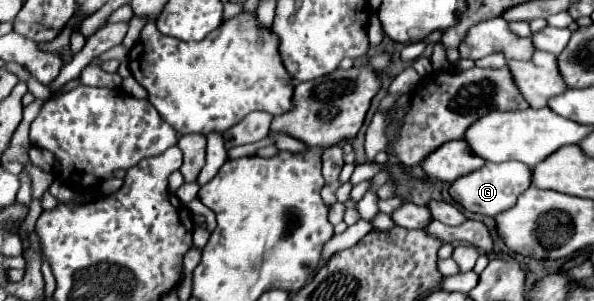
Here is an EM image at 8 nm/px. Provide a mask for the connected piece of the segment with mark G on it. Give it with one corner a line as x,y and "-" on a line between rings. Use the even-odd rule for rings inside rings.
505,161
505,163
485,163
477,171
471,171
467,175
451,181
449,195
457,205
461,205
463,209
467,209
471,213
495,217
501,211
513,207
517,201
517,195
521,195
521,191
525,191
529,187
531,187
529,167
525,167
523,163

